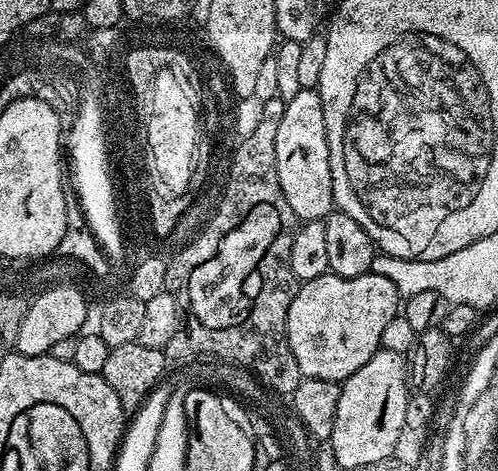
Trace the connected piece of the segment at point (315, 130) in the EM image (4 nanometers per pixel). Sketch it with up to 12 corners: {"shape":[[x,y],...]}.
{"shape":[[301,88],[275,139],[299,222],[336,209],[322,98]]}

